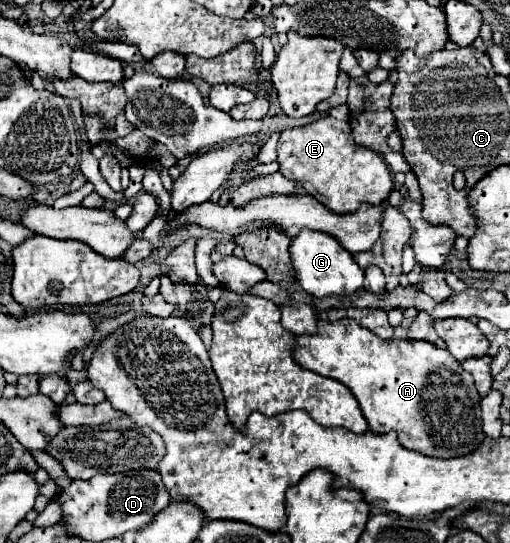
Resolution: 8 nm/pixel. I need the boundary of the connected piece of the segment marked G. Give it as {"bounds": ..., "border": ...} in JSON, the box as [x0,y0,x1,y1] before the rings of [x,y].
{"bounds":[291,230,365,298],"border":[[[301,230],[299,236],[291,242],[291,260],[297,272],[297,280],[303,286],[305,292],[309,292],[315,298],[327,298],[327,296],[351,296],[357,290],[363,288],[365,272],[359,268],[351,252],[341,248],[337,238],[331,238],[331,234],[313,232],[313,230]]]}

